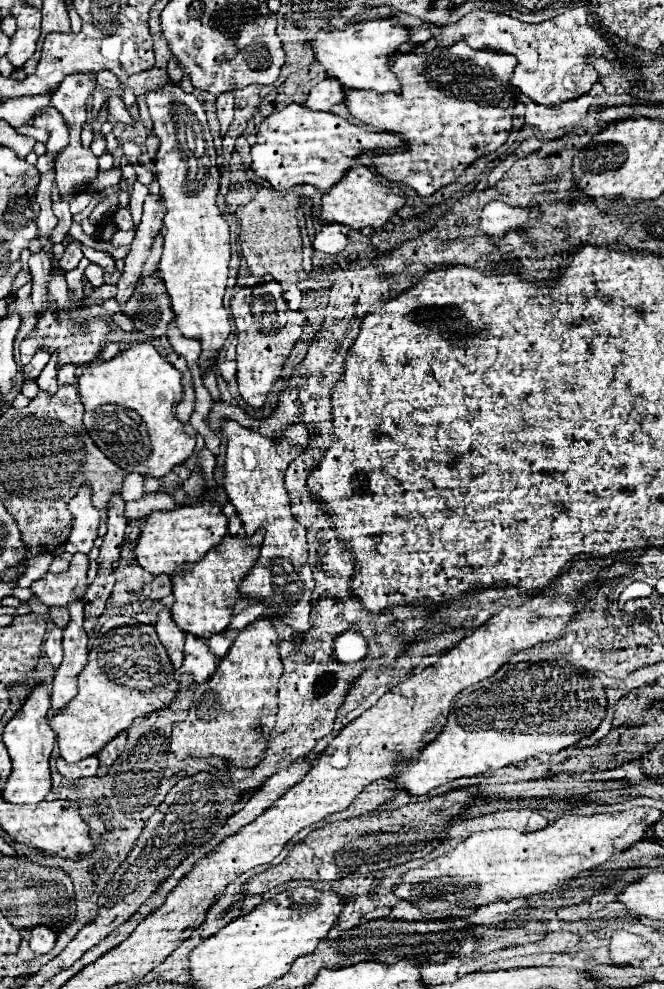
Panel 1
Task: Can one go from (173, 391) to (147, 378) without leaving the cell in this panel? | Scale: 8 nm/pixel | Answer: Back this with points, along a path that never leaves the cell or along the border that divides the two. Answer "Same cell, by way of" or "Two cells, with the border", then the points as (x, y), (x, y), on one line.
Same cell, by way of (160, 386)

